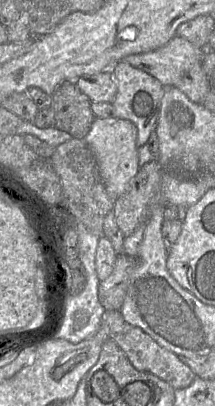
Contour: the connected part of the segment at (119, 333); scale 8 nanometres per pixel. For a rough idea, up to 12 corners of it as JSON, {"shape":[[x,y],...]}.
{"shape":[[105,310],[102,324],[130,363],[175,390],[194,372],[120,311]]}

